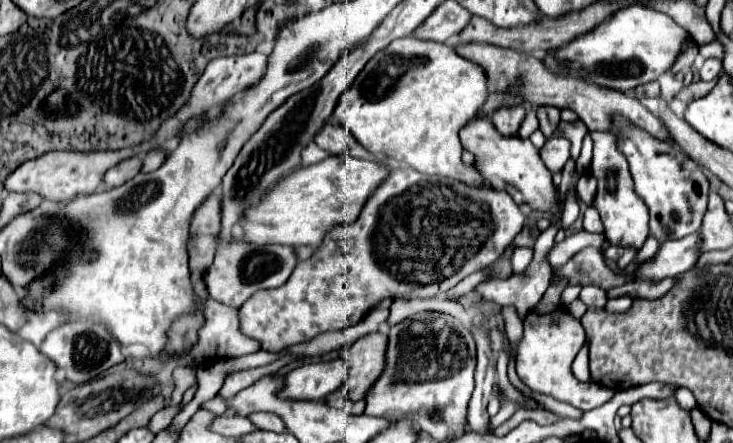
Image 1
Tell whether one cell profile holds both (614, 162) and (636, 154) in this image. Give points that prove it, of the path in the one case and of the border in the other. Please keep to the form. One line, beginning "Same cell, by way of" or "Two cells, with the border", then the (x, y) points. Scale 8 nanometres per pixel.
Two cells, with the border (611, 131), (616, 138), (617, 148), (624, 154), (625, 160), (628, 160), (635, 192), (648, 206), (650, 234)

